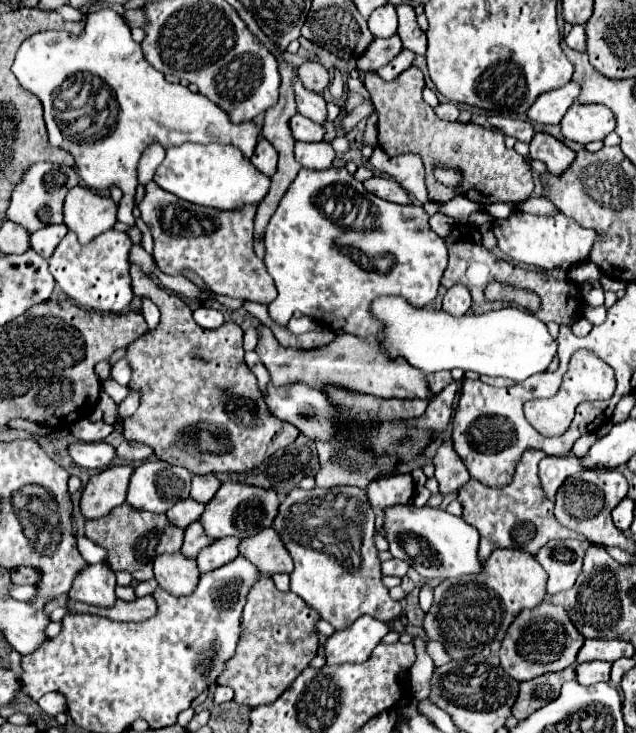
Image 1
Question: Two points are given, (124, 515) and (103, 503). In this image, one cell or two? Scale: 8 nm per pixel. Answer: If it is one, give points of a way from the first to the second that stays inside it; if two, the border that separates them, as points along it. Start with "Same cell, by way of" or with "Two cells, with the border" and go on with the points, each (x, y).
Two cells, with the border (86, 521), (107, 516), (113, 508), (120, 506), (126, 501)

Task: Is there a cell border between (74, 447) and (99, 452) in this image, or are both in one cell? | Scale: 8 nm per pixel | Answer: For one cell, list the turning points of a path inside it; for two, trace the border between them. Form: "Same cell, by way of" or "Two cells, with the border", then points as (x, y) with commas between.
Same cell, by way of (86, 450)

